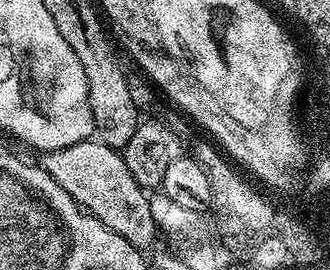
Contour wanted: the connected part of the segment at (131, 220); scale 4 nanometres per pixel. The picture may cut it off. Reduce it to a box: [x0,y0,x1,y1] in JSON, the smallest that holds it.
[39,137,159,251]

